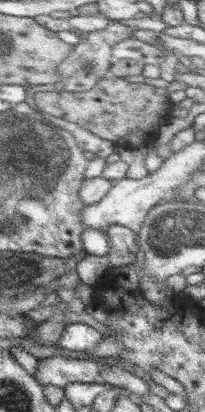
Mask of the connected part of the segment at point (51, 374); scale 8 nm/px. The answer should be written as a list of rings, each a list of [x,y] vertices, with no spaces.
[[[53,355],[38,360],[33,378],[42,387],[51,385],[63,389],[73,382],[95,383],[103,368],[103,365],[93,360],[63,359],[59,355]]]

